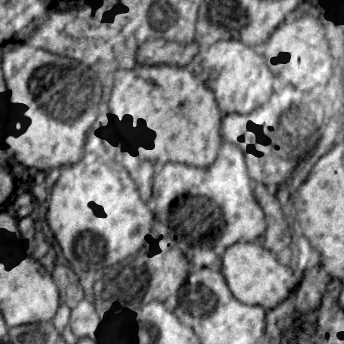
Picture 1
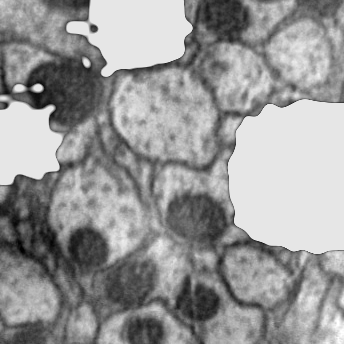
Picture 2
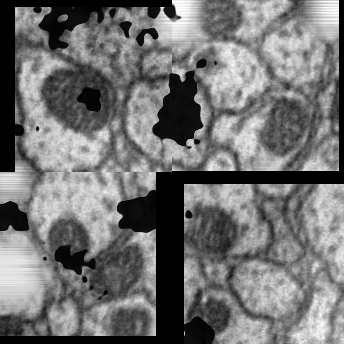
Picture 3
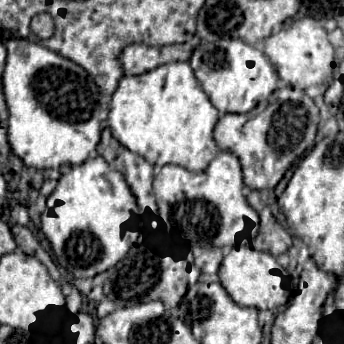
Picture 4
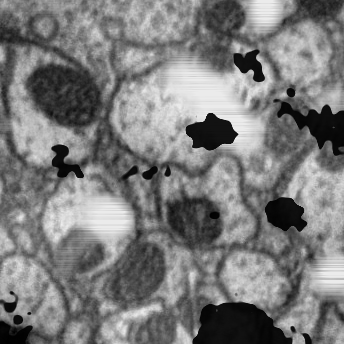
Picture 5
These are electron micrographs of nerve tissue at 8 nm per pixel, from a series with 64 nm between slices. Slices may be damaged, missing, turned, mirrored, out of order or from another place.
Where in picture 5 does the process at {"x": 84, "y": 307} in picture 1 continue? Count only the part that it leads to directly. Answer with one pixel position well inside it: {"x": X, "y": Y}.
{"x": 75, "y": 342}

